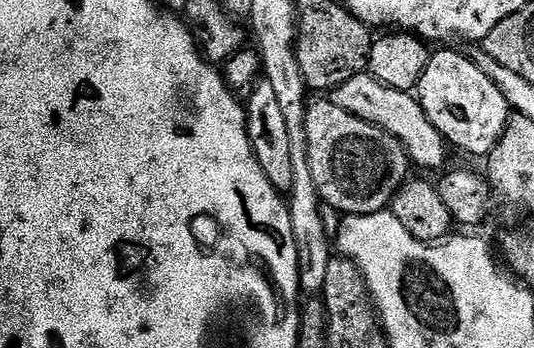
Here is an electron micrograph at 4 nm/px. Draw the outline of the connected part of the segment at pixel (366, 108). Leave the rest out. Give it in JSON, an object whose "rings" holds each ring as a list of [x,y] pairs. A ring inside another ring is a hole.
{"rings":[[[370,72],[358,73],[349,79],[349,83],[341,83],[341,87],[330,90],[329,100],[342,109],[348,109],[357,119],[365,119],[365,123],[373,123],[378,129],[387,129],[407,148],[412,162],[423,169],[442,170],[447,161],[449,146],[443,137],[429,123],[425,111],[411,93],[402,93],[393,87],[385,87]]]}

